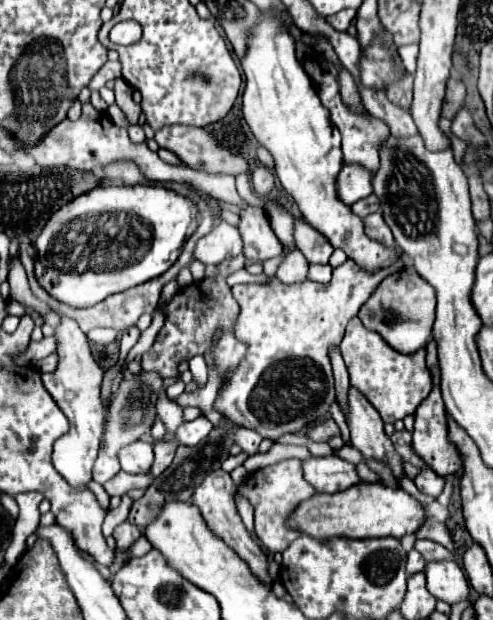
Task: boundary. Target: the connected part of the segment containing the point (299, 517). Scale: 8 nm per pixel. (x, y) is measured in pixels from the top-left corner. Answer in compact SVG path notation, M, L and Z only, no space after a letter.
M360 483L360 487L350 487L348 491L324 495L318 493L308 503L300 505L300 511L292 515L292 527L300 527L310 537L330 539L330 537L404 537L414 535L426 521L426 507L416 501L404 489L386 487L382 483Z

